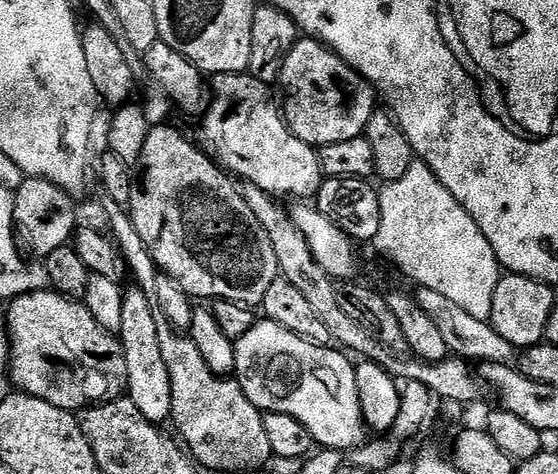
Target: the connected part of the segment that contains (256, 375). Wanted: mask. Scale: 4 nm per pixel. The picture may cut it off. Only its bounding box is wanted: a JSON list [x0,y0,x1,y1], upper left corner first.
[236,321,367,453]

